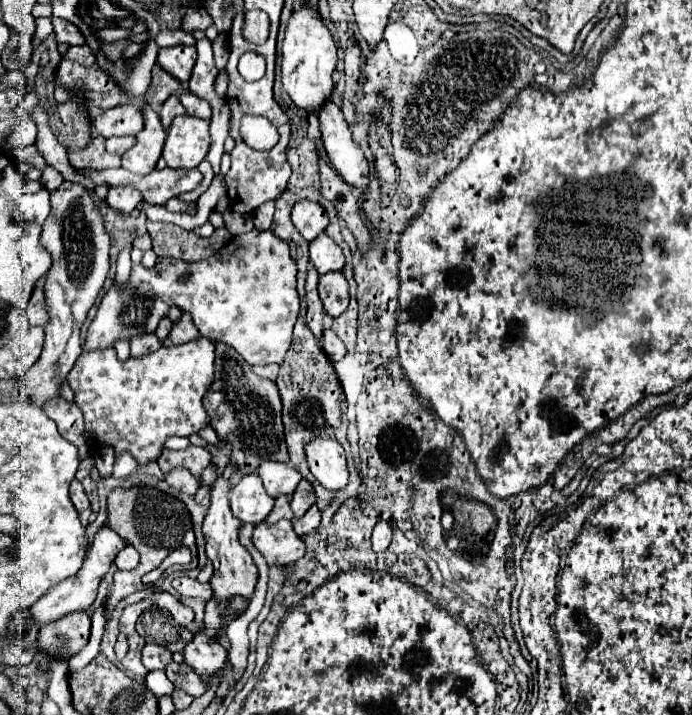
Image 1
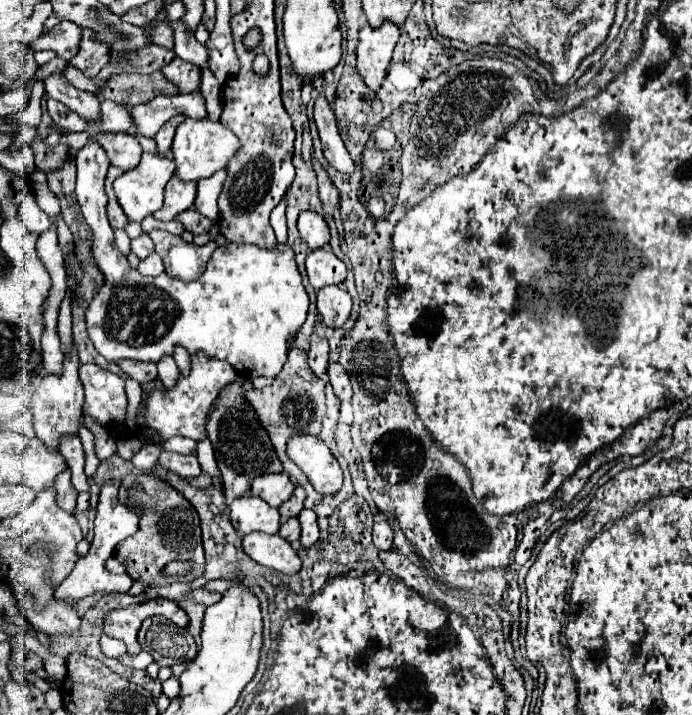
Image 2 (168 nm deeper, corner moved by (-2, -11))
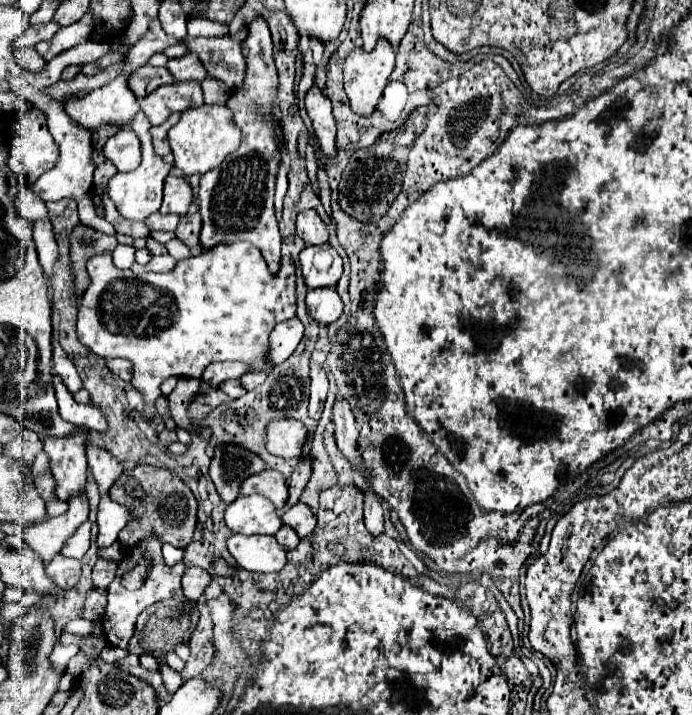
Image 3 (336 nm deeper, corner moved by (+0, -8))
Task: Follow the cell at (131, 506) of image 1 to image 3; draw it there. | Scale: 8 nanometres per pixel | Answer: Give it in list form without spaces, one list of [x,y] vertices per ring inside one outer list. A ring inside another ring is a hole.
[[[151,465],[127,467],[109,493],[117,503],[127,505],[133,515],[139,513],[139,521],[127,523],[119,533],[121,545],[139,545],[147,537],[157,537],[163,545],[169,543],[177,549],[185,549],[191,543],[197,523],[197,501],[191,489],[187,489],[187,485],[183,485],[183,481],[171,471]]]

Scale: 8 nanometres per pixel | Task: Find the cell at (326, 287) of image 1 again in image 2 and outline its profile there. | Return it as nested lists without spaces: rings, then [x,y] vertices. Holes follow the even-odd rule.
[[[329,286],[317,292],[317,314],[331,328],[341,328],[351,312],[351,296],[339,288]]]

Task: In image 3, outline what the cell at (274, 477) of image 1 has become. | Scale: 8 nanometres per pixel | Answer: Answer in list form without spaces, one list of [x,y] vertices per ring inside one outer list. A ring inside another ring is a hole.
[[[265,469],[261,471],[259,475],[253,475],[253,477],[247,477],[241,485],[241,493],[243,495],[251,495],[251,493],[257,493],[257,495],[263,495],[267,497],[277,509],[285,507],[287,503],[287,481],[285,477],[275,471],[275,469]]]

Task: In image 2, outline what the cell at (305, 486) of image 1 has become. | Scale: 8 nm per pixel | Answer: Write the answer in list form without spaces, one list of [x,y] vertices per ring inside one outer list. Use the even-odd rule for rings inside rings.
[[[291,518],[289,522],[285,522],[279,530],[279,536],[285,538],[289,544],[293,542],[299,542],[299,536],[301,536],[301,528],[299,528],[299,520],[297,518]]]

